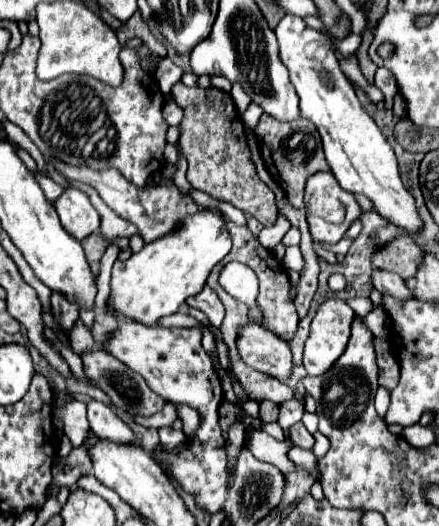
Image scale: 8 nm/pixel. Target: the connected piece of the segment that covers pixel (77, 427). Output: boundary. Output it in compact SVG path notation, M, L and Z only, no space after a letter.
M71 401L63 409L55 407L53 415L63 421L65 435L69 437L73 449L79 447L87 439L87 435L89 435L89 421L87 421L87 415L85 415L85 403Z

